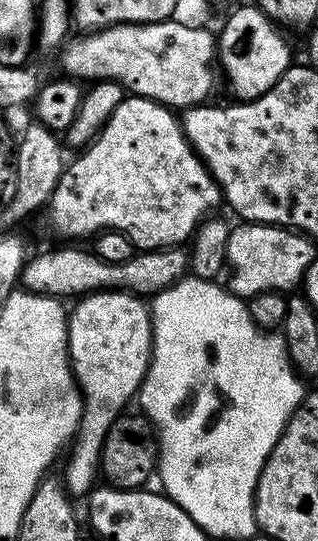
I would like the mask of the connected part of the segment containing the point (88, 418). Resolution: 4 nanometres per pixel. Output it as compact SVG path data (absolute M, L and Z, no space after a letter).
M90 292L75 301L76 309L67 313L68 359L72 375L80 390L84 413L80 416L80 426L75 433L76 445L68 456L62 483L73 497L87 497L98 480L101 471L100 451L112 423L128 407L128 399L139 393L144 377L148 375L148 362L152 359L152 317L150 308L141 297L131 292Z

